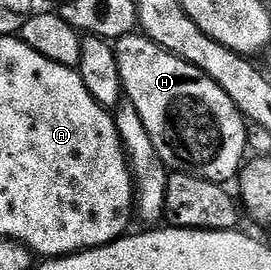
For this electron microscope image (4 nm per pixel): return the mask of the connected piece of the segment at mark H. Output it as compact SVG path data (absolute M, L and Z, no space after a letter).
M121 37L115 42L115 52L124 96L135 103L162 163L170 170L190 173L217 185L229 183L232 177L234 180L246 160L249 129L227 91L191 63L156 45L150 37Z

